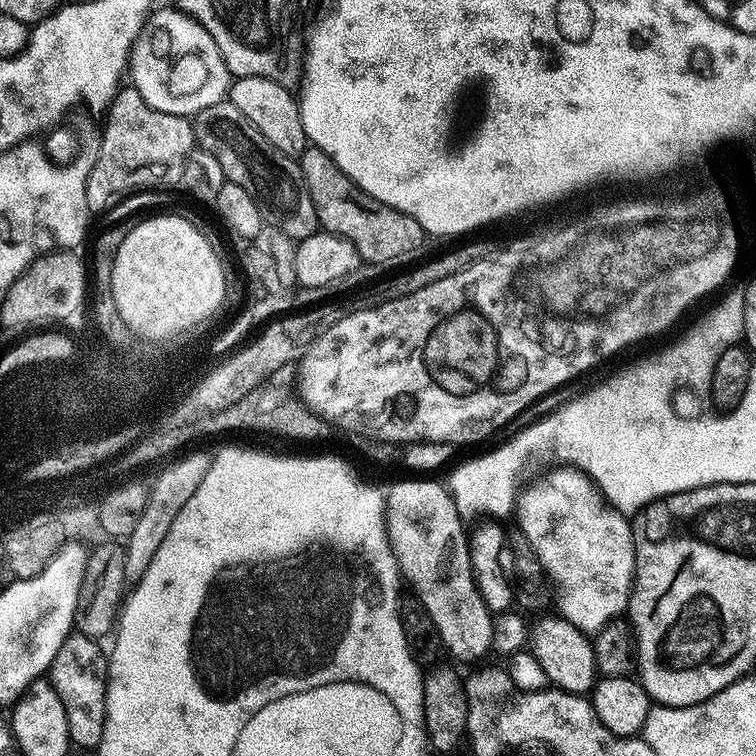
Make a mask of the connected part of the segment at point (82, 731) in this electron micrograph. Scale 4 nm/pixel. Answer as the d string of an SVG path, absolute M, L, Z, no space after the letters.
M73 631L66 642L62 642L62 650L58 650L52 667L46 673L58 698L62 698L62 706L66 706L68 727L72 730L72 744L92 750L99 749L100 746L106 718L104 697L108 695L108 656L105 649L103 652L96 644L99 643L93 637Z

